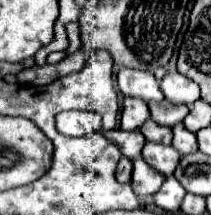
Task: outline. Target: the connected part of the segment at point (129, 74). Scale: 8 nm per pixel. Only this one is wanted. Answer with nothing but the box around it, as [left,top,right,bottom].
[117,66,165,102]

